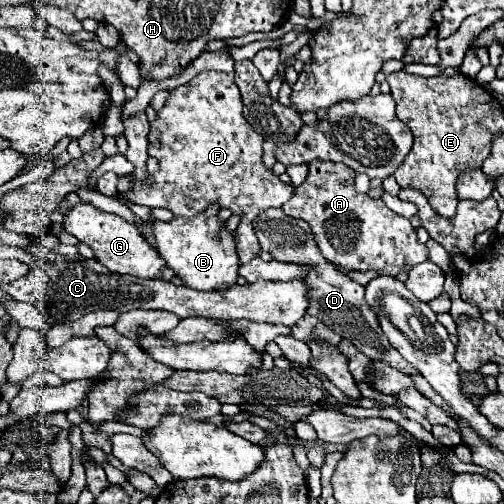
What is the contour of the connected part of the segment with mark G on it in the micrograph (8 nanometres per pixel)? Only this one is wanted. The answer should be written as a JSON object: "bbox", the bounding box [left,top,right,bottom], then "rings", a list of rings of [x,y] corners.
{"bbox":[64,202,166,278],"rings":[[[80,202],[64,216],[64,230],[76,236],[80,242],[88,244],[96,252],[98,262],[116,274],[130,274],[136,278],[162,278],[162,268],[166,268],[166,262],[158,250],[142,236],[136,224],[126,222],[116,214],[108,214],[88,202]]]}

